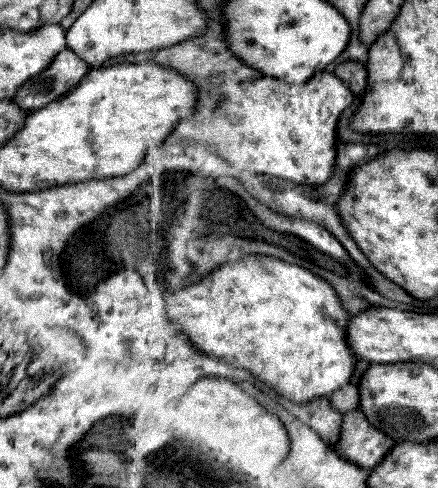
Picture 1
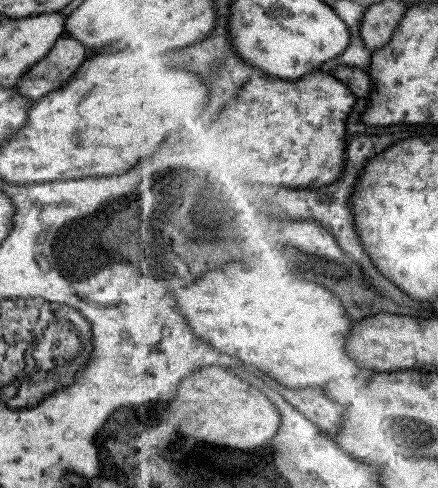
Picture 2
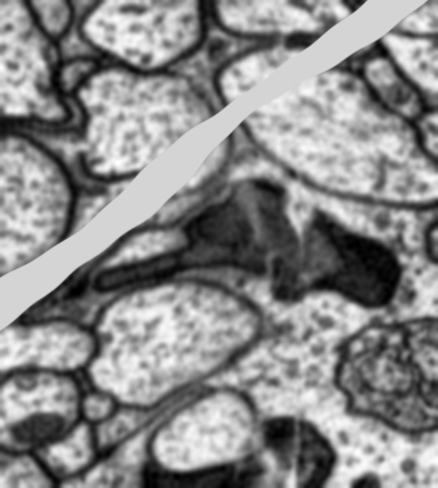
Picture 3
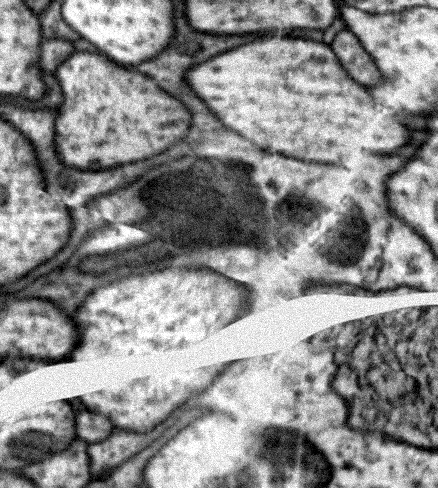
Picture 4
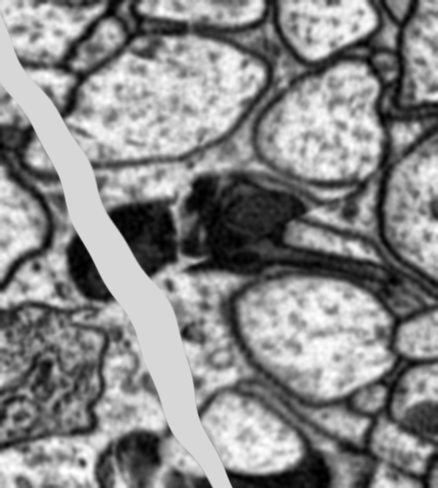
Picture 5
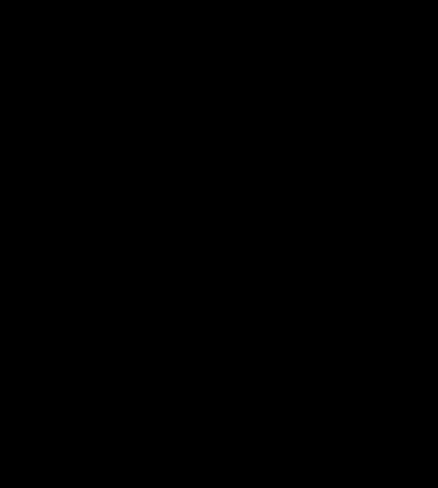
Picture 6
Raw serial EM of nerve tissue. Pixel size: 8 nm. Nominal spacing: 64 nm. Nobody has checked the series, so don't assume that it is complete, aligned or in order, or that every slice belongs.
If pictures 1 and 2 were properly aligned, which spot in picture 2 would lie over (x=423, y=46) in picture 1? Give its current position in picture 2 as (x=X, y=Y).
(x=421, y=55)

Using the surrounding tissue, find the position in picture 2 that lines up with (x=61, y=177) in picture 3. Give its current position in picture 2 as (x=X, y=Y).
(x=376, y=179)

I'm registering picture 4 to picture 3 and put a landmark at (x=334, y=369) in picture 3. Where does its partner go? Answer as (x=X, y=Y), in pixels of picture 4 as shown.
(x=341, y=372)

